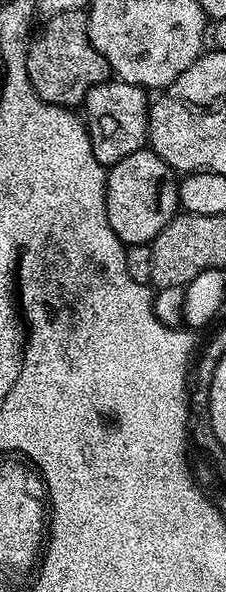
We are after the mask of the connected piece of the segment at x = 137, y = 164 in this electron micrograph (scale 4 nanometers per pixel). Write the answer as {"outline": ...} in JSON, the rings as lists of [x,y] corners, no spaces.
{"outline":[[[152,150],[128,153],[106,172],[108,222],[125,245],[154,242],[154,238],[179,214],[178,184],[175,172]]]}

